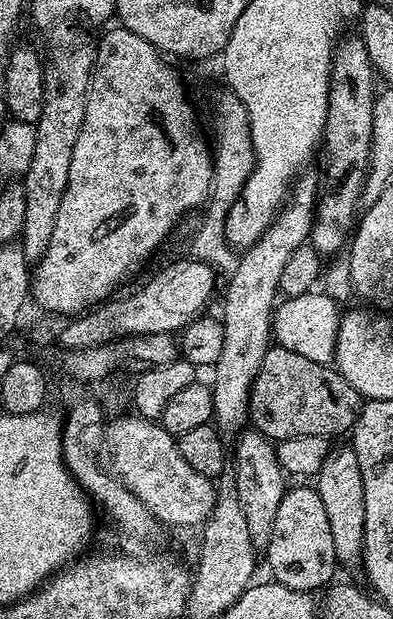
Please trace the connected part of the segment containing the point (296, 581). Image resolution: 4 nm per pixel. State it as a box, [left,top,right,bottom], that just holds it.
[265,487,337,594]

